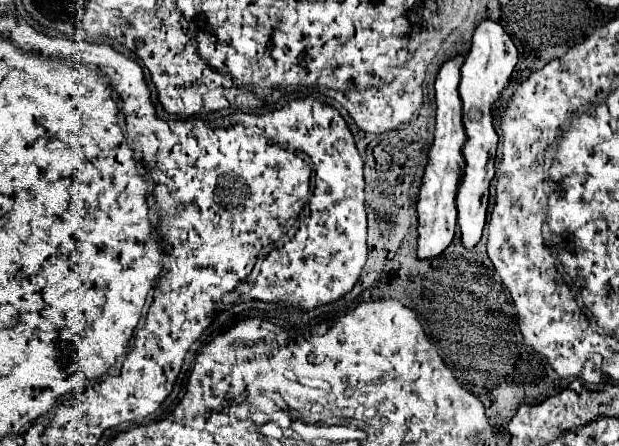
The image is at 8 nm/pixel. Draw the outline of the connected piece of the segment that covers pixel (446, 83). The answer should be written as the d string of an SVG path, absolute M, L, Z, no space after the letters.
M456 57L442 65L436 79L436 133L434 143L430 147L430 161L426 165L424 181L418 193L418 257L428 259L440 255L456 233L456 193L464 173L464 157L462 145L466 141L466 131L462 123L462 99L458 93L460 85L460 67L464 59Z

